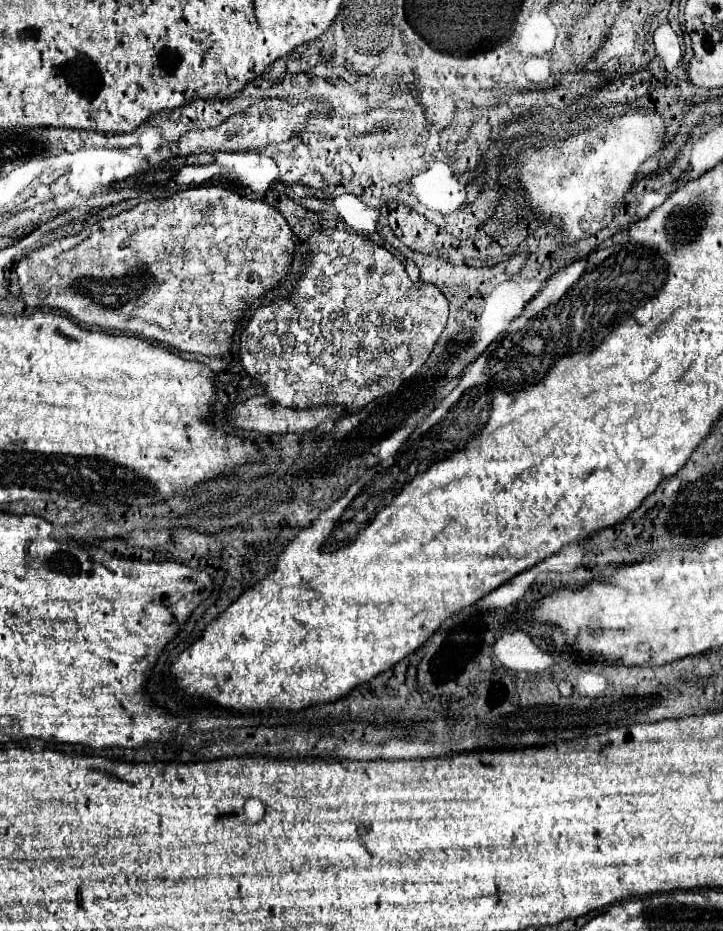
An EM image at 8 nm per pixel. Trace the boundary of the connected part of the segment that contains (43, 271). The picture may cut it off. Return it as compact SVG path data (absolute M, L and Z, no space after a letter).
M210 184L186 188L166 198L152 198L118 216L96 220L76 236L32 250L18 262L16 274L22 300L28 306L58 308L80 324L130 332L138 338L174 346L180 352L224 356L232 348L232 336L244 320L246 308L288 276L294 246L294 232L280 210L238 190Z

